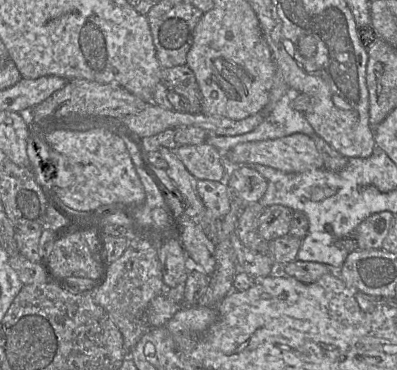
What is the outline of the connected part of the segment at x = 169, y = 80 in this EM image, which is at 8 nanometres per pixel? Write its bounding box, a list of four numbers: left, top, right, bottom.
[161,65,203,113]

